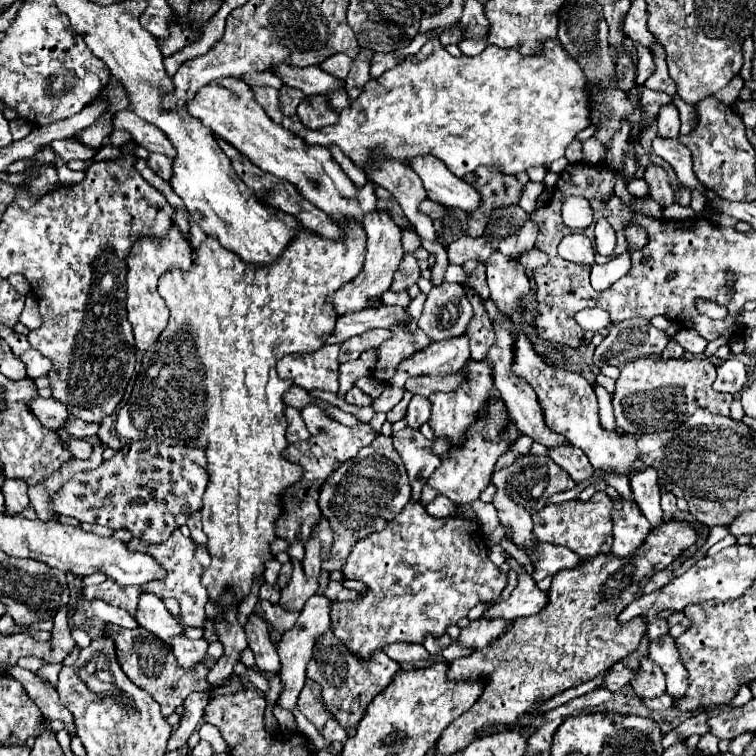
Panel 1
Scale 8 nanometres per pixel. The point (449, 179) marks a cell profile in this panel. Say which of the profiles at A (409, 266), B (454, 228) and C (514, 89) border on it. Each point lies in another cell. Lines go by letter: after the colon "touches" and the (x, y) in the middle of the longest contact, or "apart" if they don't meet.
A: apart
B: touches (447, 205)
C: touches (440, 161)

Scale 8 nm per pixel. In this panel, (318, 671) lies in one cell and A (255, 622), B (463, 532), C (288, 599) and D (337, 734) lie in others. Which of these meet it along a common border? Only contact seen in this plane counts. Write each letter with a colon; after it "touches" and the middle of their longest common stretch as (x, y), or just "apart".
A: apart
B: touches (348, 648)
C: apart
D: touches (339, 723)

